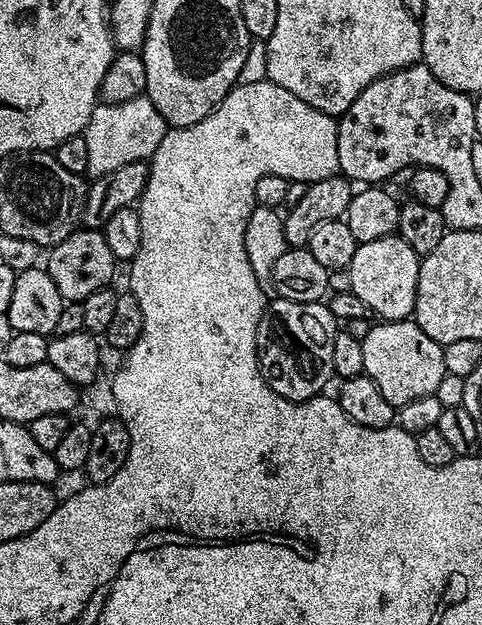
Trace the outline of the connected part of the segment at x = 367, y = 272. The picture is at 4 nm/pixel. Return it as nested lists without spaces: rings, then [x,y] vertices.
[[[398,235],[357,244],[354,261],[348,265],[351,292],[366,303],[369,314],[386,321],[403,321],[413,316],[421,258]]]

